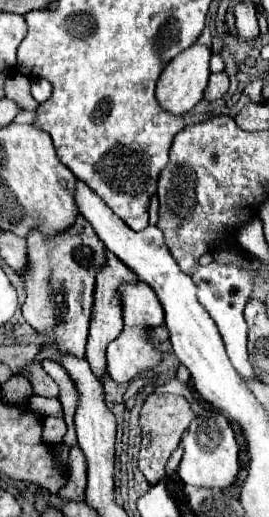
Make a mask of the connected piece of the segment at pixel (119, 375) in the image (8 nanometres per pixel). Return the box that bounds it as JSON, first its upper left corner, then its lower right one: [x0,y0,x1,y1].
[107,283,163,383]

